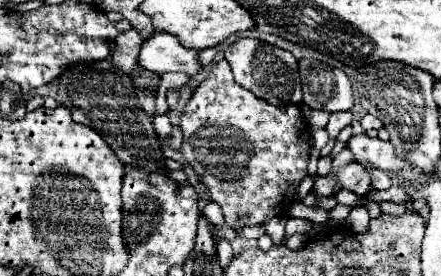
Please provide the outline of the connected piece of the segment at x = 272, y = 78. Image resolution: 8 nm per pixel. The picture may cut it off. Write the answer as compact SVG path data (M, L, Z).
M240 37L236 39L224 53L226 61L232 67L234 81L244 89L252 91L256 97L266 99L270 105L282 103L300 103L302 101L302 87L300 87L300 73L298 73L298 59L284 49L278 49L270 43Z

